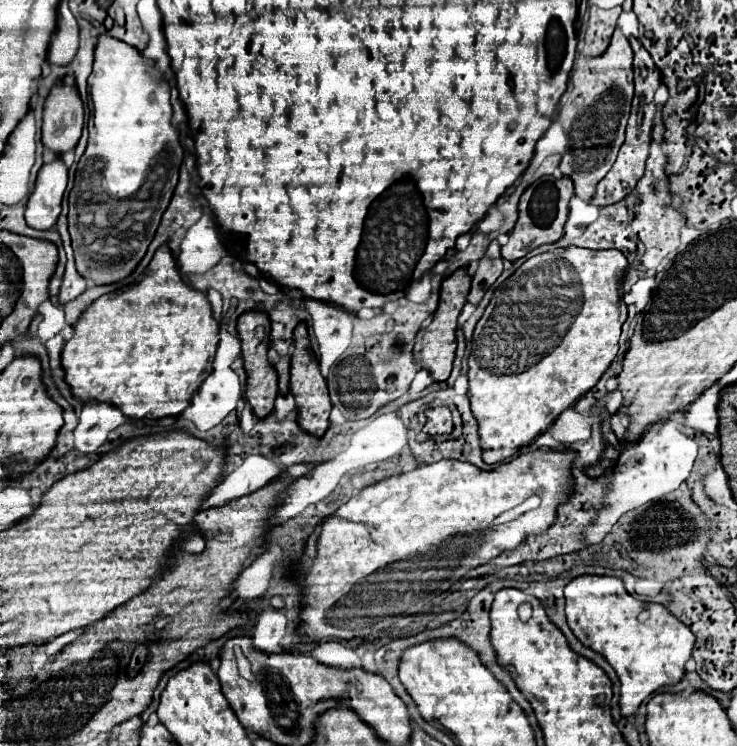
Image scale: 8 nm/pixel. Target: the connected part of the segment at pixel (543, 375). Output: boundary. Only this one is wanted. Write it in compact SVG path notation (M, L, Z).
M575 246L563 252L567 252L567 264L571 264L575 276L579 276L579 288L575 288L573 320L567 324L567 332L559 336L559 344L555 344L539 364L531 364L531 368L523 368L523 372L503 372L495 376L495 372L483 372L483 368L469 368L469 400L473 418L477 420L485 464L499 464L519 448L529 446L563 410L599 382L617 356L621 324L627 318L627 304L619 298L621 276L627 268L623 254L615 250L591 252Z

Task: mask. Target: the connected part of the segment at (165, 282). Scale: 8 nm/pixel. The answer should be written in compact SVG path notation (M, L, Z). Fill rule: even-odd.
M161 246L139 284L105 294L87 308L83 320L73 328L73 338L63 348L61 366L73 398L83 404L91 400L107 402L117 406L129 420L161 420L167 416L181 416L181 412L191 404L193 394L213 370L211 366L217 342L219 324L211 314L207 296L191 290L191 286L183 282L171 250Z

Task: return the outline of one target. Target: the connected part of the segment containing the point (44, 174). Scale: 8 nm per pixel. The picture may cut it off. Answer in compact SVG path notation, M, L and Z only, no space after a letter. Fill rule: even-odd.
M51 160L51 164L39 170L35 190L25 208L27 226L37 230L51 230L61 214L61 202L67 188L67 168L63 160Z

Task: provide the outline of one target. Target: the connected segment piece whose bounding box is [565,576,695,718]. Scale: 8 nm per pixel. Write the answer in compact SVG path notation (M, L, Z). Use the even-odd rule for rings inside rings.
M579 576L565 586L565 598L567 598L565 606L567 624L577 636L577 640L581 640L583 646L603 654L619 676L621 682L619 704L623 718L633 716L647 696L655 694L663 686L673 686L683 678L685 664L691 658L691 650L695 644L695 636L693 632L689 632L689 628L683 622L679 622L675 616L669 616L669 612L661 604L639 602L637 598L627 594L619 578L611 576Z

